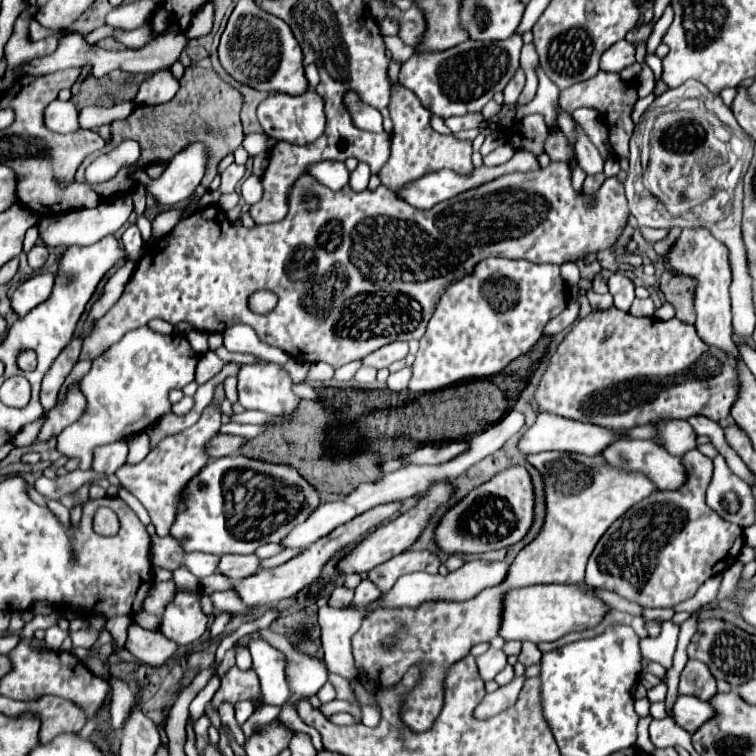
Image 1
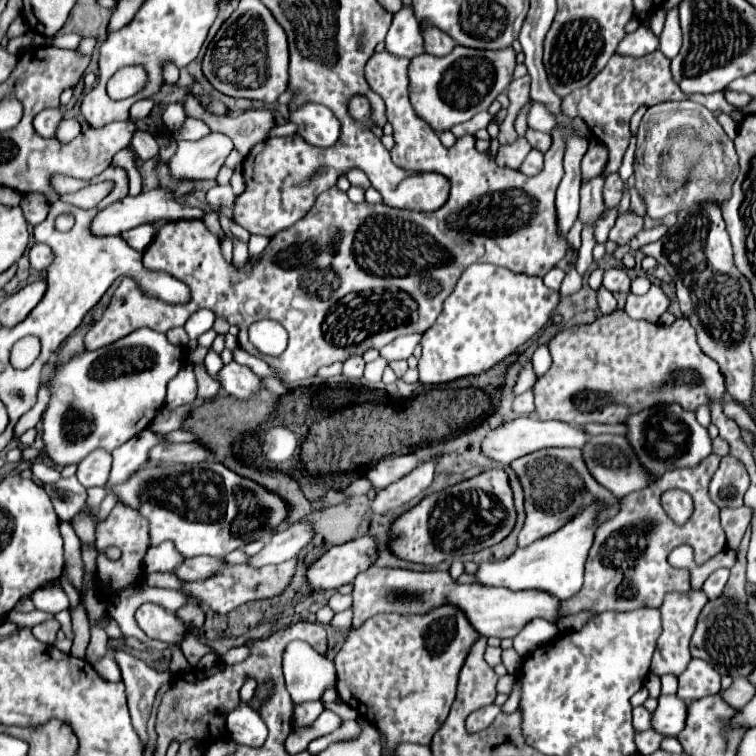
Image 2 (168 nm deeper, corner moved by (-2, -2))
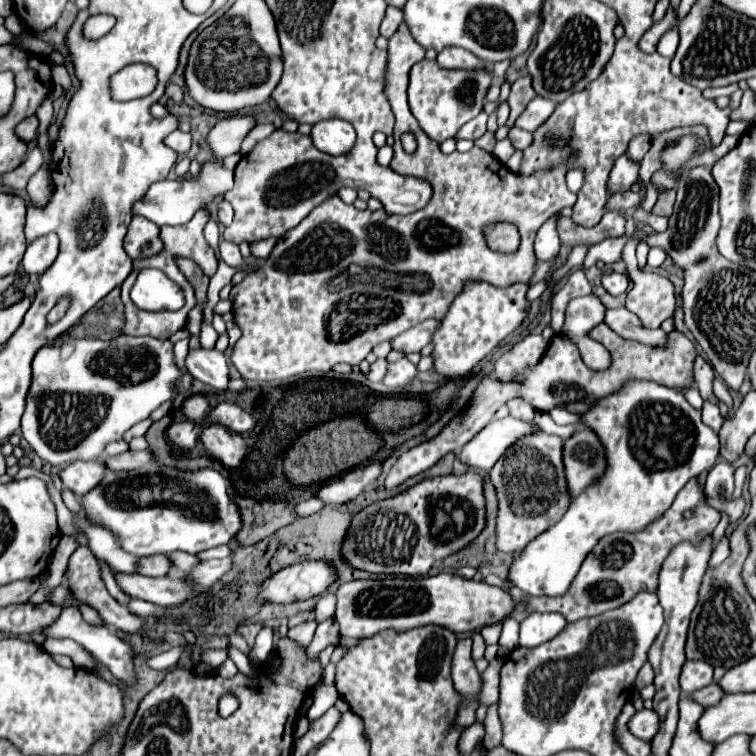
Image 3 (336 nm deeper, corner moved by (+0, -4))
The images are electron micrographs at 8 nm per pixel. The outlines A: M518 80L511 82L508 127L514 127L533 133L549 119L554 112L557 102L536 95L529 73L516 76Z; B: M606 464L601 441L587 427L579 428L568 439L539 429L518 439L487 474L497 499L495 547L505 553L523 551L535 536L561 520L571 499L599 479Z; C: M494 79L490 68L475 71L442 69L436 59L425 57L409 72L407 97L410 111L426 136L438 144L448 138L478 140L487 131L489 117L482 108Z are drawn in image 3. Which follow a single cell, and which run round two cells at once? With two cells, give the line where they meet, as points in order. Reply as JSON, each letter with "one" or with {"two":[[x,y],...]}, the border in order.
{"A":{"two":[[536,95],[517,116],[515,124]]},"B":{"two":[[563,439],[561,461],[570,499]]},"C":{"two":[[483,111],[470,119],[456,133],[455,137]]}}

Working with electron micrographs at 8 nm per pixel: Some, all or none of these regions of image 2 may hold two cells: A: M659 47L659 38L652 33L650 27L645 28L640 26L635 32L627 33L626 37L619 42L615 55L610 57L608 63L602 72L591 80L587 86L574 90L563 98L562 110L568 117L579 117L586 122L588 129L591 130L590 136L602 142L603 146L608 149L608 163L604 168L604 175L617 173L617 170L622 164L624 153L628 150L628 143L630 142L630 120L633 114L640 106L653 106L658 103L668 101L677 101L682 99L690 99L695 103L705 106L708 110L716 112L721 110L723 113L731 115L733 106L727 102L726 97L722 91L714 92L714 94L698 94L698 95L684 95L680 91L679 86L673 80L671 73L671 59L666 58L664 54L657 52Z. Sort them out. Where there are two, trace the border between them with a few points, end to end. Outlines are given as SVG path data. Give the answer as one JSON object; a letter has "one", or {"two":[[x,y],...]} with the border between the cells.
{"A":{"two":[[656,52],[640,57],[615,55]]}}

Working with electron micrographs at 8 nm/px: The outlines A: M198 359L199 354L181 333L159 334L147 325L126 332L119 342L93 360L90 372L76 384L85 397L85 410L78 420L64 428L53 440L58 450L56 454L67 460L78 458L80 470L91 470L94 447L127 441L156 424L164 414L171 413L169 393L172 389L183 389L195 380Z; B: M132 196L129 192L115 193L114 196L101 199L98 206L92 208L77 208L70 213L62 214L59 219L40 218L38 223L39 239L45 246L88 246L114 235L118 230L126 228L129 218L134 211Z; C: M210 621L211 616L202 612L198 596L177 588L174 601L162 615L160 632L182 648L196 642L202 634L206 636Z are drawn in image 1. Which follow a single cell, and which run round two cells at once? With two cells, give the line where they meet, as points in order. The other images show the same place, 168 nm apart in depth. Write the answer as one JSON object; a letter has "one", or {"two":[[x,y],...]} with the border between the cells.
{"A":"one","B":"one","C":"one"}

